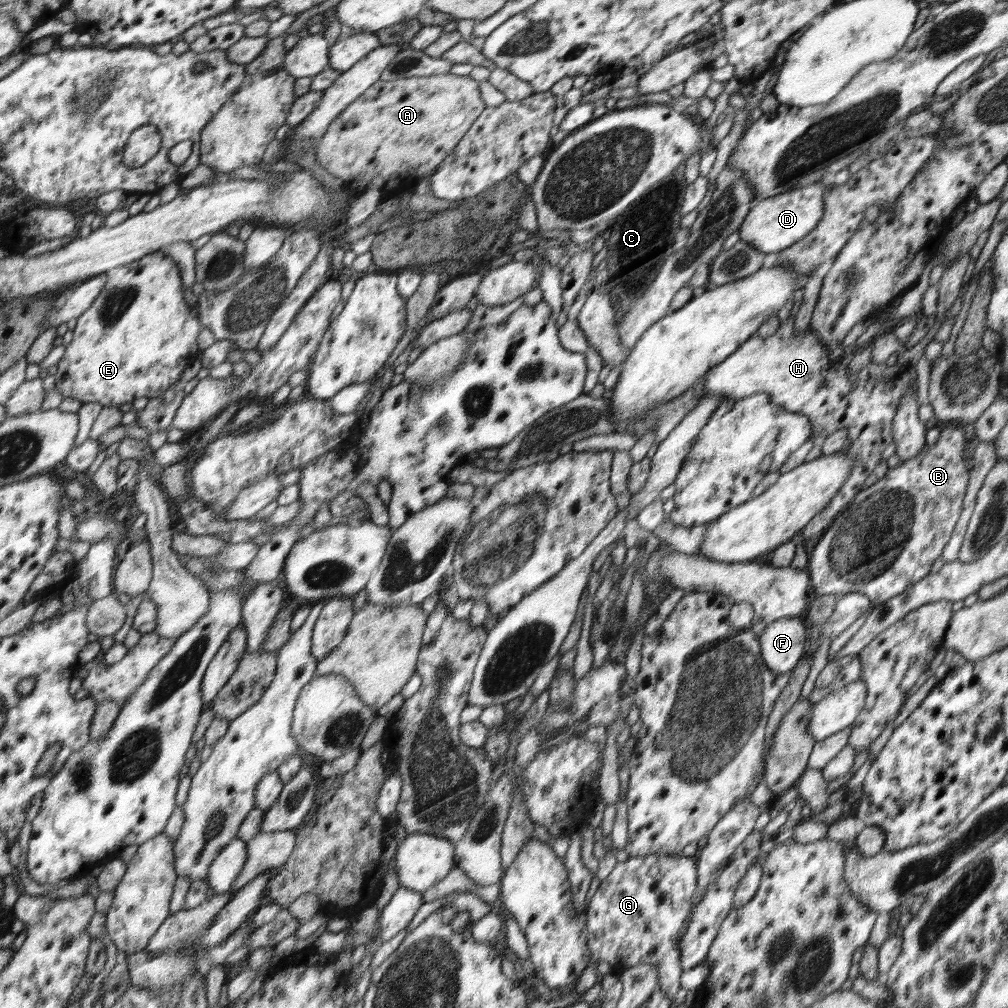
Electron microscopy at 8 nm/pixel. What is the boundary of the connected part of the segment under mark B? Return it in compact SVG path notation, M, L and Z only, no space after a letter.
M948 422L941 425L941 433L938 441L934 445L927 445L925 443L922 452L918 453L918 456L898 463L896 467L889 469L886 475L878 480L875 484L871 485L854 497L854 500L848 504L848 507L841 513L836 515L836 519L833 524L826 529L826 532L820 537L820 542L816 544L816 548L812 550L810 554L809 563L806 570L810 576L810 588L813 594L828 595L828 594L843 594L849 592L863 592L866 596L869 596L872 604L879 605L886 602L889 598L904 592L906 588L912 586L914 583L918 583L922 578L929 576L931 573L932 564L936 559L940 558L943 549L950 541L950 538L956 528L958 520L960 520L960 514L962 514L962 504L964 504L964 497L966 497L967 484L970 478L969 468L965 465L965 461L962 460L962 450L966 448L966 441L964 439L964 424L958 422Z

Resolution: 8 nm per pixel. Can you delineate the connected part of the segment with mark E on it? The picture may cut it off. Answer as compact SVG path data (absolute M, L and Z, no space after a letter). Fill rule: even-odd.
M156 251L149 255L144 255L140 260L136 260L133 263L128 263L116 268L117 271L110 275L105 280L105 285L101 288L101 291L96 296L96 300L90 308L87 308L82 314L78 315L76 327L73 330L73 338L70 344L66 346L66 350L57 365L54 366L53 370L55 373L56 384L55 388L63 394L65 398L74 398L79 400L81 403L86 402L99 402L102 406L116 406L132 403L137 398L147 396L150 398L156 398L157 396L164 395L168 390L168 384L172 386L180 376L182 372L192 366L192 363L198 357L198 334L200 334L200 322L196 318L196 313L190 312L190 306L182 300L184 294L182 294L183 282L180 282L180 266L177 261L172 260L168 255L163 255Z

